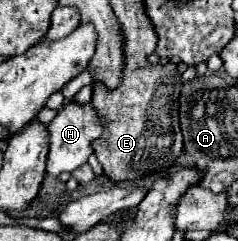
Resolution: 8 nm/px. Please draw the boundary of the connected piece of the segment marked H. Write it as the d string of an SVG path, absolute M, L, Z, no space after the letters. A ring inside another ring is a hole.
M68 102L64 104L62 110L58 110L56 118L48 124L48 160L46 160L46 172L50 176L58 176L62 172L72 172L88 158L92 156L92 142L102 136L102 124L98 118L98 112L94 110L92 104L78 104L78 102Z

